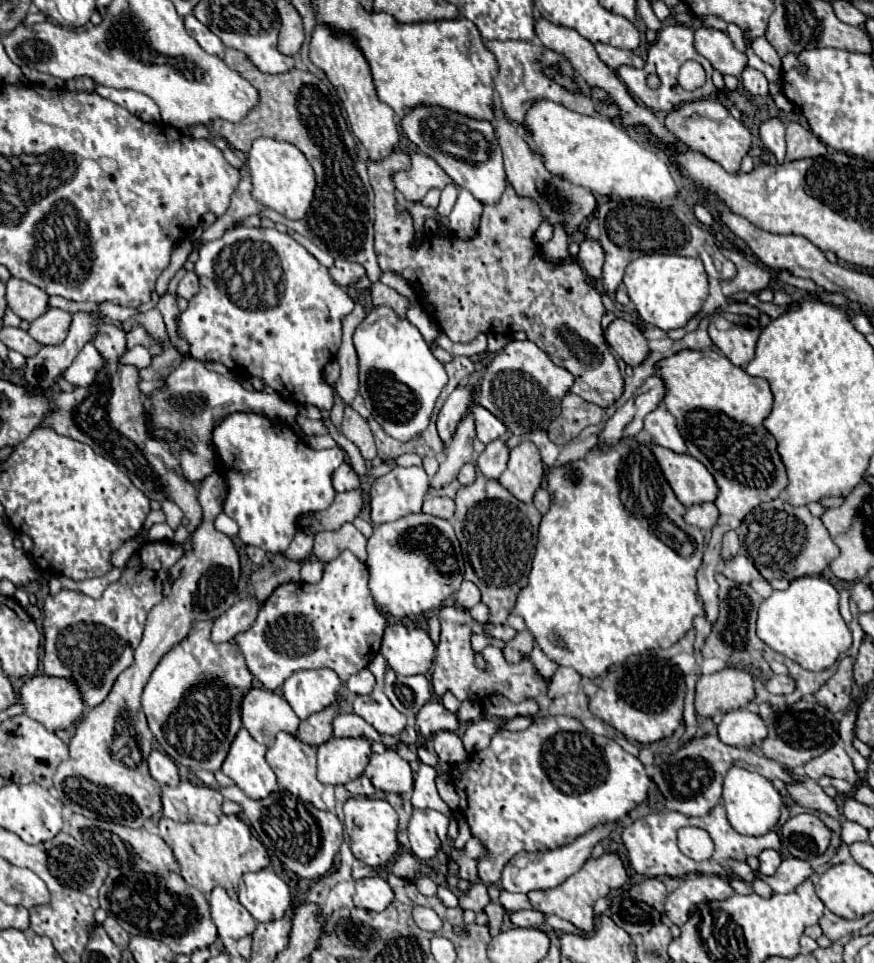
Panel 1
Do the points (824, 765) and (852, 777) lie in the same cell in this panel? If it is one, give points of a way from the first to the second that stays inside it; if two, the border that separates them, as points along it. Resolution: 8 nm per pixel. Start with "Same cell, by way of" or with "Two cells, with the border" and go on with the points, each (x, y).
Same cell, by way of (843, 762)

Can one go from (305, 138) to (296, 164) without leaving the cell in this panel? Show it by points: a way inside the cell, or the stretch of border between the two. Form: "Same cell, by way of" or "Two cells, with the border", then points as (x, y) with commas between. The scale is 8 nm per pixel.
Two cells, with the border (276, 139), (279, 139), (281, 142), (292, 143), (292, 145), (296, 145), (304, 153), (305, 158), (308, 159), (313, 167), (317, 183)

